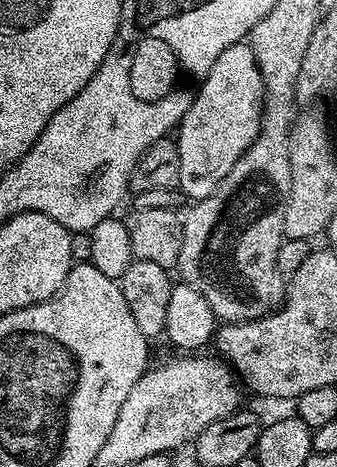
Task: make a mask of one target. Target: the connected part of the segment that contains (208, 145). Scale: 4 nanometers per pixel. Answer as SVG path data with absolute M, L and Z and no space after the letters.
M247 43L226 47L214 59L210 75L200 83L194 103L185 111L174 137L180 160L179 192L187 200L189 197L189 202L206 199L226 179L234 163L254 143L263 111L264 88L254 51Z

